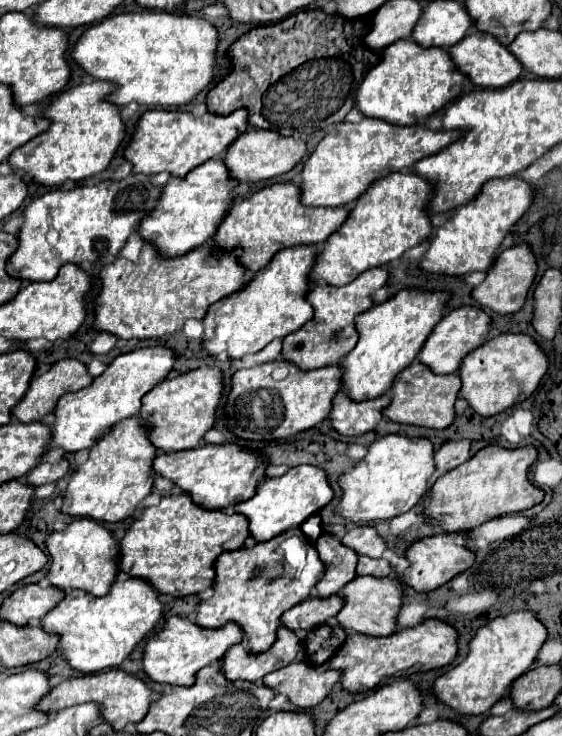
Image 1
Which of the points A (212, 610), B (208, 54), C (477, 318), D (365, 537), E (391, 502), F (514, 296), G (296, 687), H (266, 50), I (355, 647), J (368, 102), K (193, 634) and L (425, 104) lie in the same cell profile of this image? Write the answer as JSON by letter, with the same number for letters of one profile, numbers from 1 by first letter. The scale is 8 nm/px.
{"A":1,"B":2,"C":3,"D":4,"E":5,"F":6,"G":7,"H":8,"I":9,"J":10,"K":11,"L":10}

